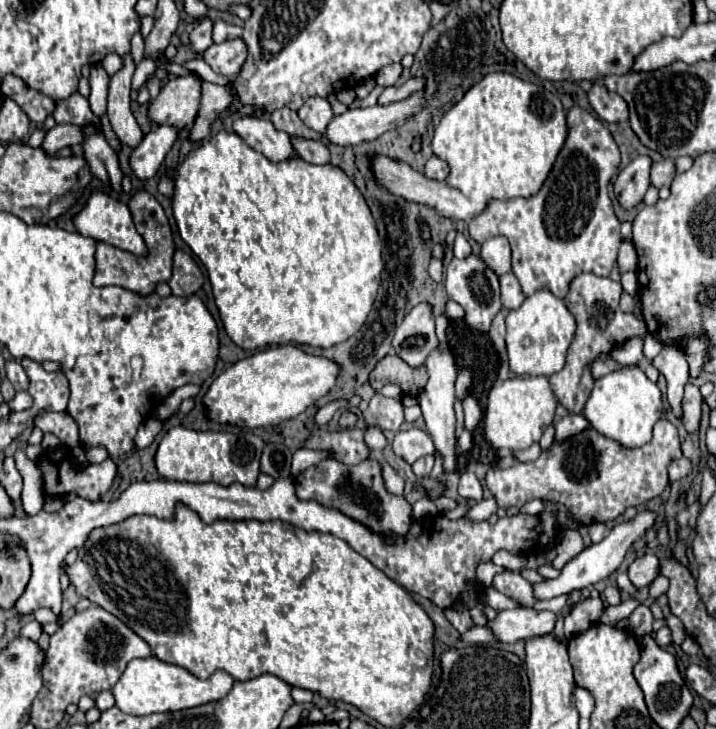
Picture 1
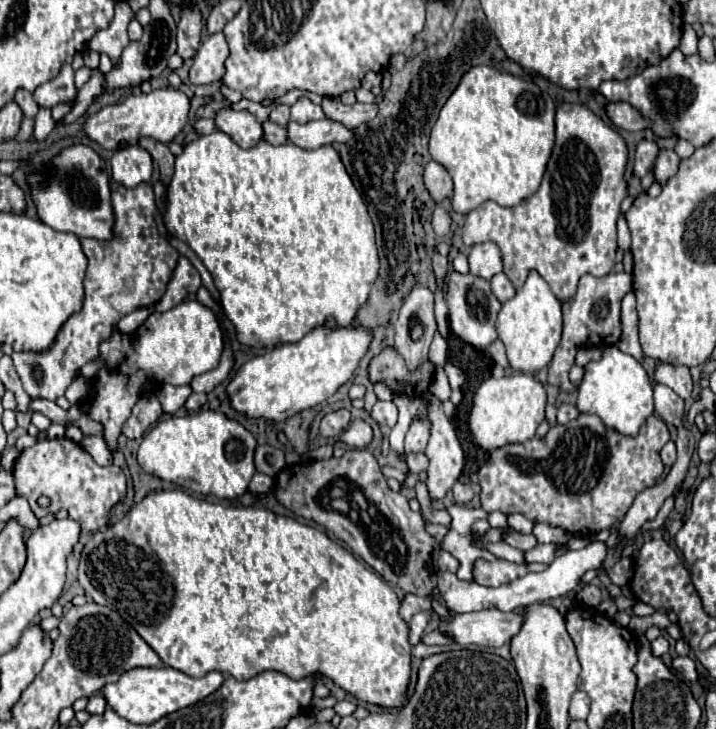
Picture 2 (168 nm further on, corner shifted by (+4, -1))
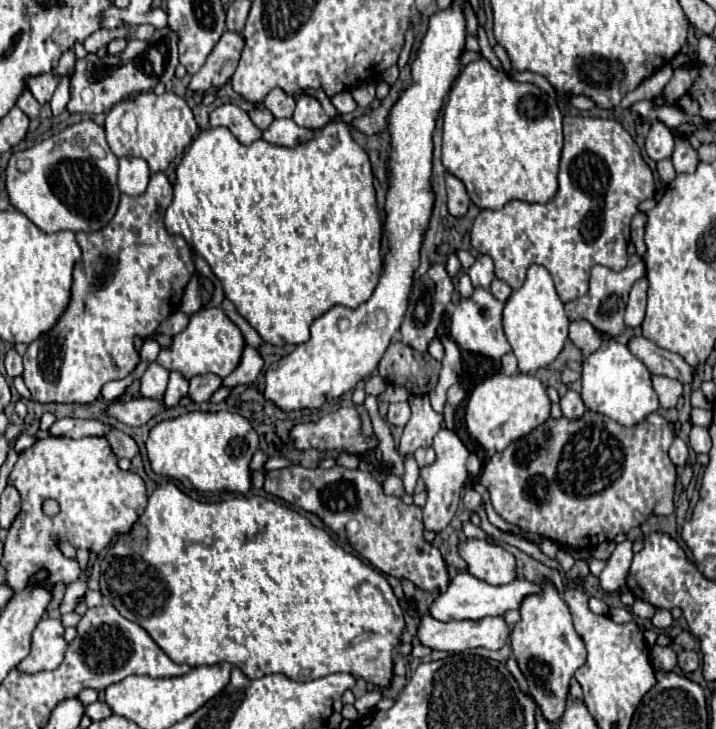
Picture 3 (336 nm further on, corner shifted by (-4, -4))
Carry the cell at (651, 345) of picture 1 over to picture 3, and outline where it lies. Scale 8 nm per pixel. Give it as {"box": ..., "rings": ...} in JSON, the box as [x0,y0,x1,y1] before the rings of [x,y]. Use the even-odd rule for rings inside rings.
{"box":[581,340,659,426],"rings":[[[603,340],[601,348],[583,360],[581,398],[585,406],[623,426],[637,426],[649,414],[659,410],[659,398],[653,390],[649,368],[617,340]]]}

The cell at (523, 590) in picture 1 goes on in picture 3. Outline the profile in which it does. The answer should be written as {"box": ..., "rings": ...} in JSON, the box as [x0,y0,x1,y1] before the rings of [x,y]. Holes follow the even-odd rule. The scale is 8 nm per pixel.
{"box":[459,540,517,586],"rings":[[[467,540],[459,546],[459,552],[469,564],[469,574],[487,584],[501,586],[517,578],[515,558],[503,546],[483,540]]]}

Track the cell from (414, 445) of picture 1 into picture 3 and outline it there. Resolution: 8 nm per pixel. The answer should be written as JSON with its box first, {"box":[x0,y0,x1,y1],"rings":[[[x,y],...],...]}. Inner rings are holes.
{"box":[399,396,443,454],"rings":[[[409,396],[411,418],[403,430],[399,454],[413,454],[417,448],[427,448],[433,442],[433,436],[441,430],[443,414],[437,414],[431,404],[429,396]]]}

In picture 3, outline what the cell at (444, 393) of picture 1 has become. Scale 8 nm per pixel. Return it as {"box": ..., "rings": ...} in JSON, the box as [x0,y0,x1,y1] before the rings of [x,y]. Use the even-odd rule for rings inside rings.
{"box":[421,428,469,532],"rings":[[[443,428],[435,440],[433,440],[433,450],[437,452],[437,458],[431,466],[421,468],[421,478],[427,486],[427,504],[423,508],[423,522],[427,530],[435,530],[439,532],[441,528],[445,528],[451,518],[455,516],[455,510],[459,506],[461,500],[461,490],[465,486],[467,480],[467,458],[469,458],[469,450],[465,448],[465,444],[459,440],[459,436],[453,430]]]}

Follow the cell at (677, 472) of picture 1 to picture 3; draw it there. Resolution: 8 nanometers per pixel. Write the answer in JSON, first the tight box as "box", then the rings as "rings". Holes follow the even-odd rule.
{"box":[669,438,687,468],"rings":[[[675,438],[671,450],[669,450],[669,458],[677,468],[683,468],[687,462],[687,444],[681,438]]]}

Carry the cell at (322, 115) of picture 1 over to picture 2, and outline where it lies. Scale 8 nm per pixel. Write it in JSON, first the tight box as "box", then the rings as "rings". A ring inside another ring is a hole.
{"box":[291,97,323,123],"rings":[[[301,97],[295,105],[291,105],[291,119],[295,123],[309,123],[323,117],[323,109],[319,105],[313,105],[307,97]]]}

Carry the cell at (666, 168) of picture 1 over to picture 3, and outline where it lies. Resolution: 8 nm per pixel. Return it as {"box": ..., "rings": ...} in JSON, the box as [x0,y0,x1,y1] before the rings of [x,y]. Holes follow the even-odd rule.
{"box":[671,136,699,174],"rings":[[[679,136],[675,140],[675,152],[671,156],[673,160],[673,166],[675,166],[675,172],[681,174],[681,172],[693,172],[699,164],[699,158],[697,158],[697,150],[691,148],[689,140]]]}

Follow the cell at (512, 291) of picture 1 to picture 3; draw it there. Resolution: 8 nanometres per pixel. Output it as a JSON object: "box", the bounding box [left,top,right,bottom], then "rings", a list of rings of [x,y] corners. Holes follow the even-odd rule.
{"box":[491,280,511,302],"rings":[[[493,280],[491,282],[491,294],[497,298],[497,300],[501,300],[501,302],[505,302],[509,296],[511,296],[511,286],[507,284],[507,282],[503,282],[503,280]]]}

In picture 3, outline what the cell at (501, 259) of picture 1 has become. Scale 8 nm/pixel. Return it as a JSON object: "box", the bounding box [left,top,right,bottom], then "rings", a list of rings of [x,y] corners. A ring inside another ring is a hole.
{"box":[467,256,495,288],"rings":[[[481,256],[467,270],[467,274],[471,276],[473,286],[485,286],[485,288],[489,288],[489,284],[495,280],[495,264],[493,264],[493,260],[489,256]]]}

